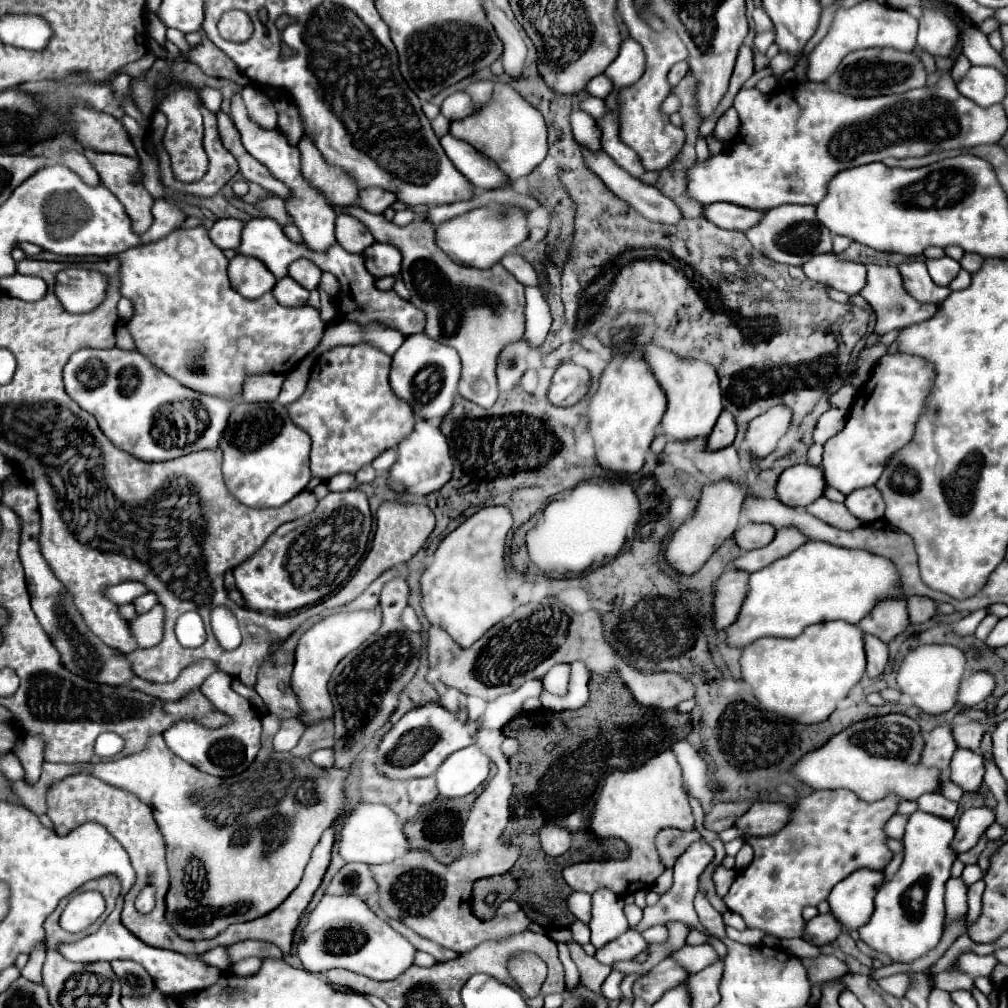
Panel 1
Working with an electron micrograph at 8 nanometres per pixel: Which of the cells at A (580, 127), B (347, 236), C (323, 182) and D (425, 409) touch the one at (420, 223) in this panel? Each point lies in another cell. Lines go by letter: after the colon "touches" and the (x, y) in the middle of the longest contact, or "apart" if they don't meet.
A: apart
B: touches (361, 222)
C: touches (344, 206)
D: touches (454, 349)

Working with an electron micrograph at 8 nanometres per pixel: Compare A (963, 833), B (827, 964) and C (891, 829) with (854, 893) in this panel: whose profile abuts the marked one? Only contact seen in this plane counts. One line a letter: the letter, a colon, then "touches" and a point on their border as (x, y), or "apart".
A: apart
B: apart
C: apart

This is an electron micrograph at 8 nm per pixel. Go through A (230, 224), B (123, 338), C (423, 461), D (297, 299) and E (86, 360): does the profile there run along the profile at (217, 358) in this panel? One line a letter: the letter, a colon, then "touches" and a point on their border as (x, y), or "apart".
A: touches (212, 241)
B: touches (130, 335)
C: apart
D: touches (284, 304)
E: touches (179, 381)

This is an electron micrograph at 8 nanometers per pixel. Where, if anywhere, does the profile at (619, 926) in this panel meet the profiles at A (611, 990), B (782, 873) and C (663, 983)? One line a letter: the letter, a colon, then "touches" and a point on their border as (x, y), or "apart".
A: apart
B: apart
C: apart

